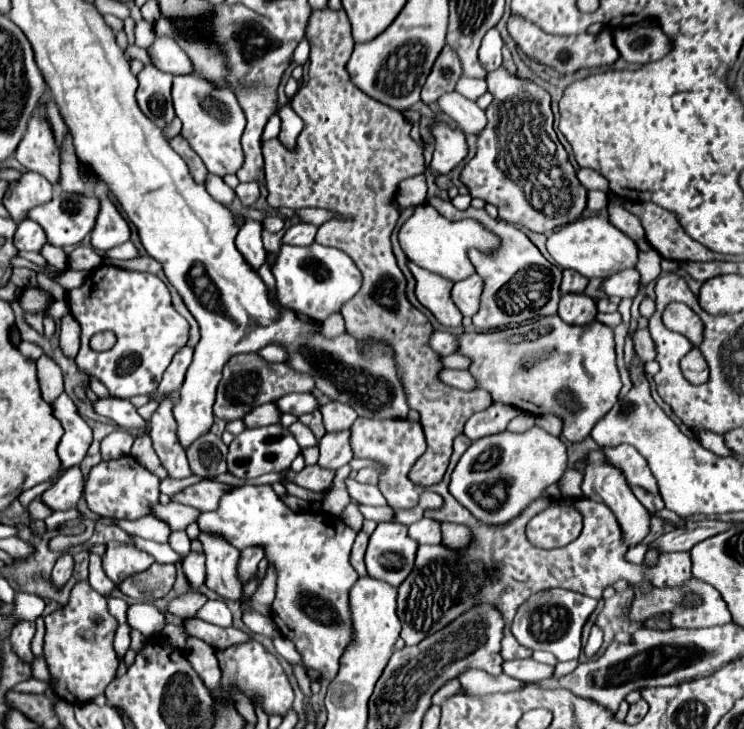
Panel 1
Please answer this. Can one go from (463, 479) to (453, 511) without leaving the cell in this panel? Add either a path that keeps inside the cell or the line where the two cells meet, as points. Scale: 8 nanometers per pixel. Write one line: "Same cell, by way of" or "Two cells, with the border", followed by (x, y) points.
Two cells, with the border (471, 441), (470, 447), (462, 454), (460, 461), (451, 473), (449, 491), (467, 511), (470, 511), (470, 514), (479, 523), (491, 525)

